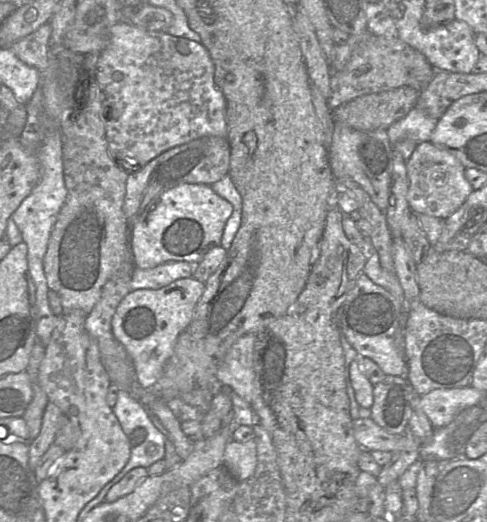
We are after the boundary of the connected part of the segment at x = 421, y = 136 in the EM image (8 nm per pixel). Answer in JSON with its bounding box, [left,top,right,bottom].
[387,109,438,145]

